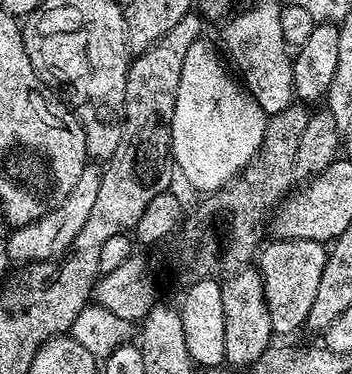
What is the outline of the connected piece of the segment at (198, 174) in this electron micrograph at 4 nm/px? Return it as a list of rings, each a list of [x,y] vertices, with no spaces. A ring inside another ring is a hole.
[[[206,42],[194,43],[184,57],[170,126],[174,166],[181,178],[183,175],[201,193],[221,191],[252,162],[264,141],[268,118],[245,86],[228,70],[220,58],[219,48]]]

